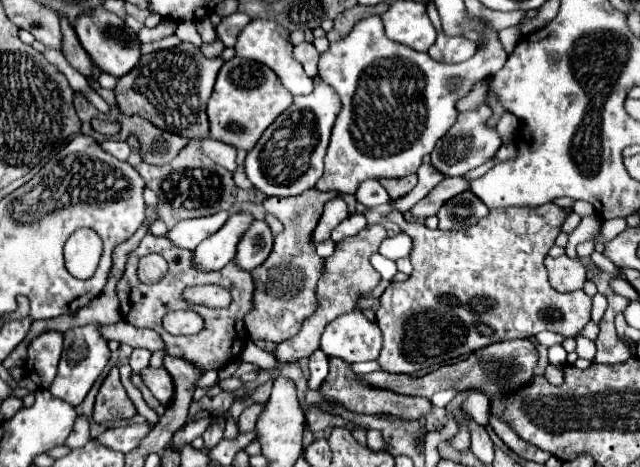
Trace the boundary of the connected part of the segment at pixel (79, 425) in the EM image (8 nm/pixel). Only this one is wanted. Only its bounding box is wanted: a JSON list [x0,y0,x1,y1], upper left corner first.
[65,414,91,448]

